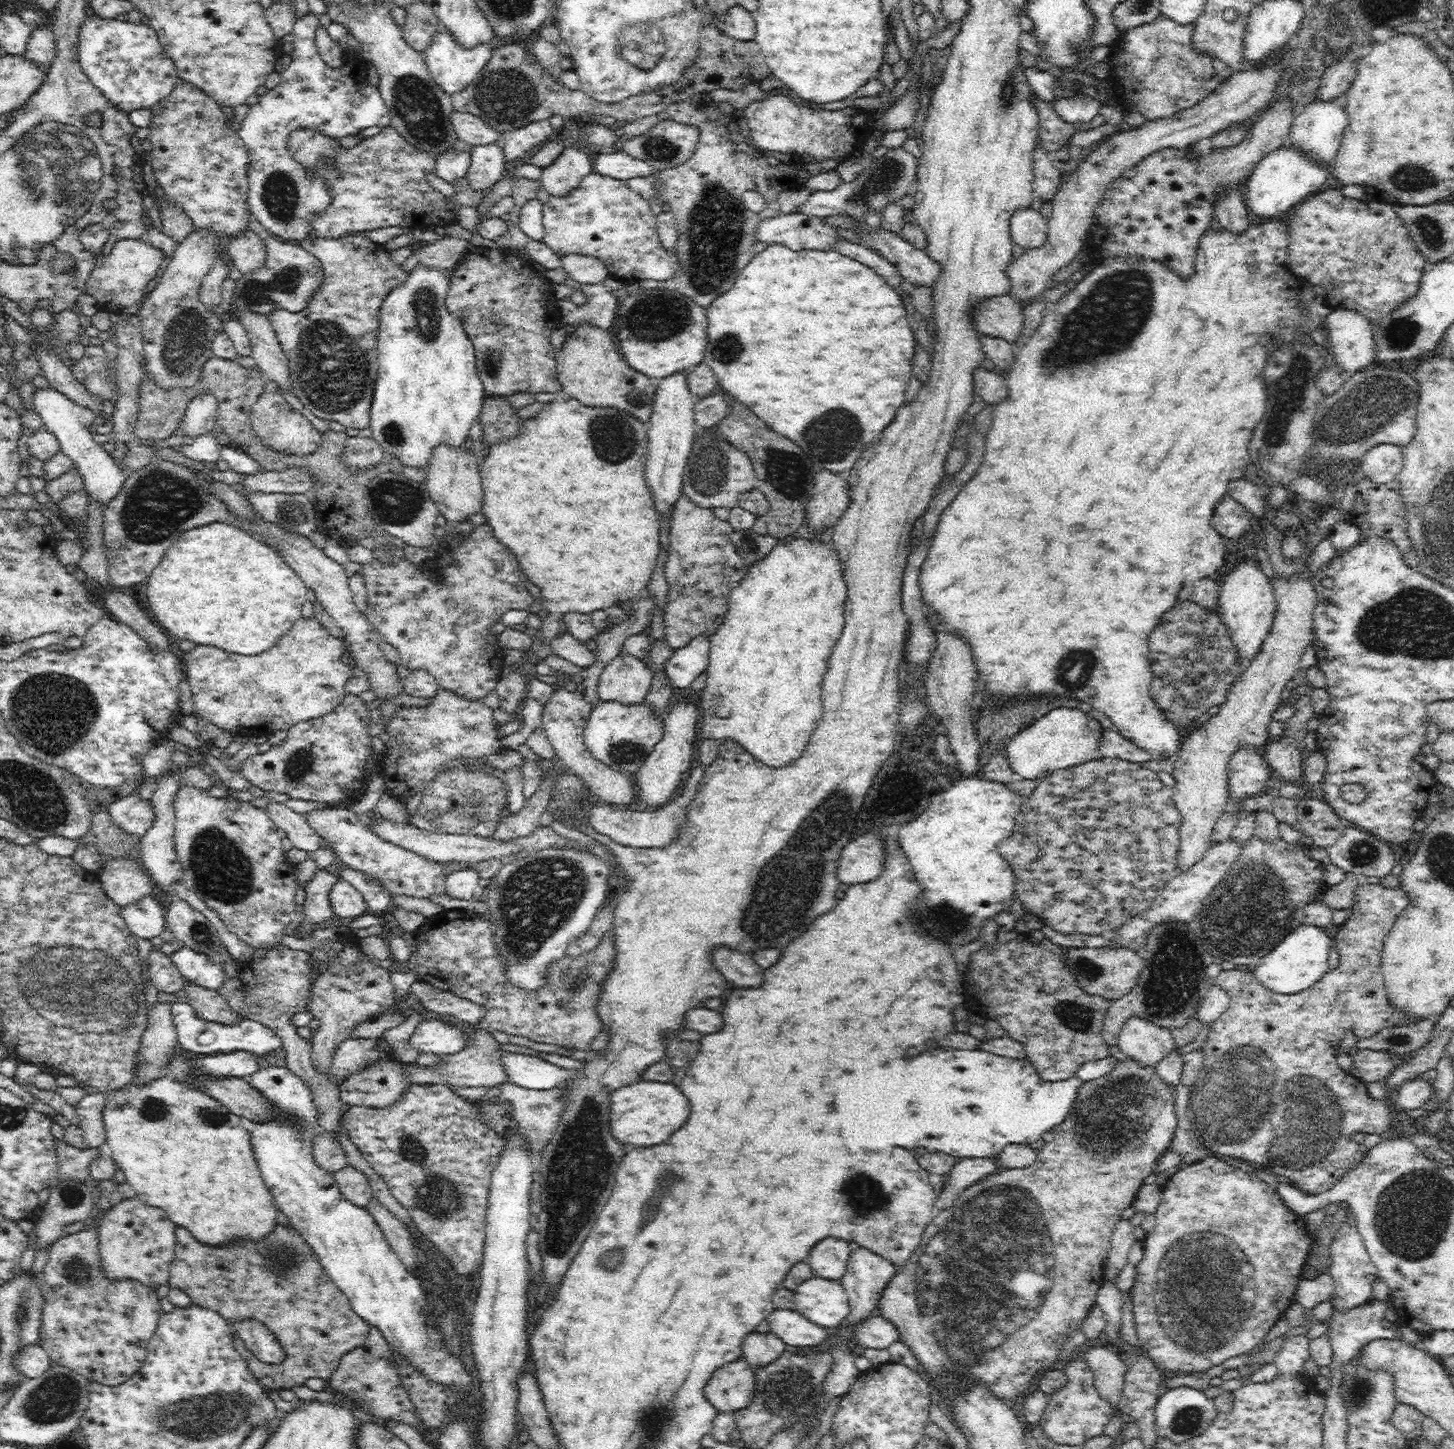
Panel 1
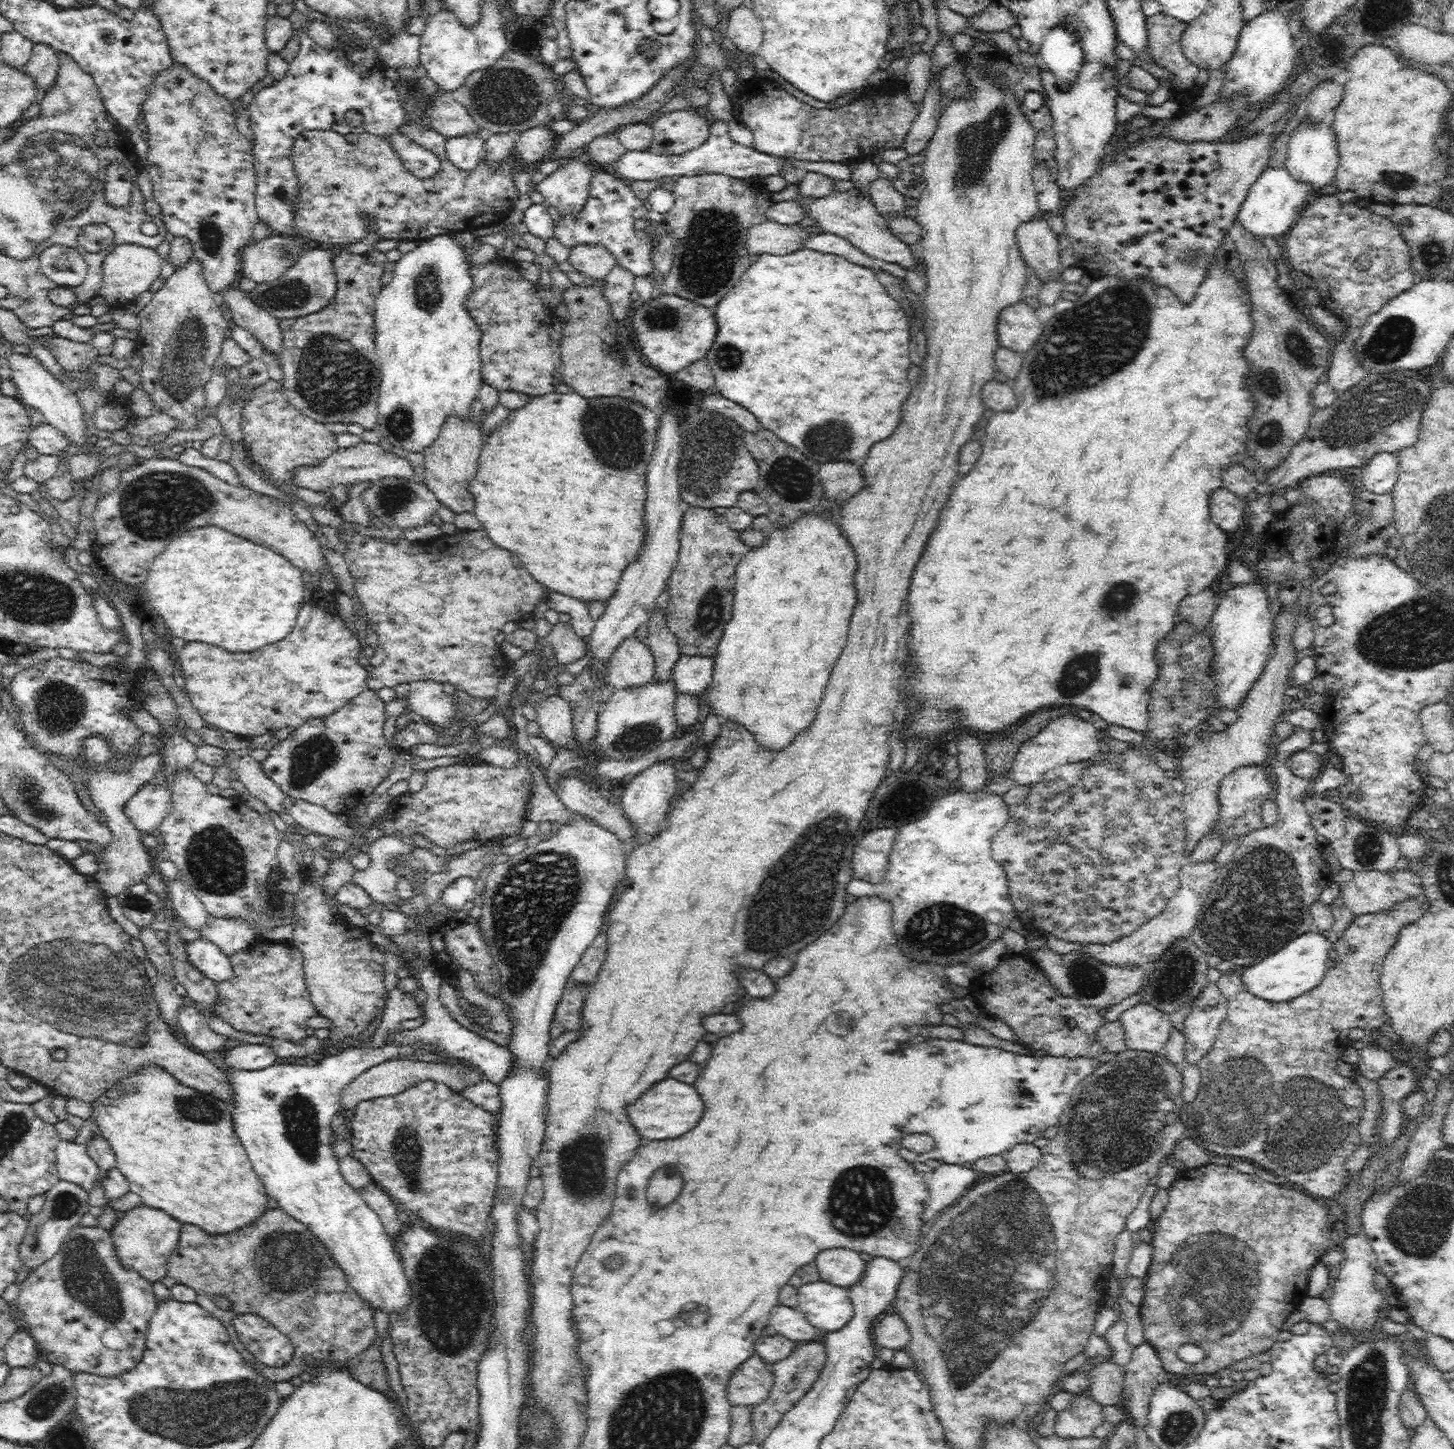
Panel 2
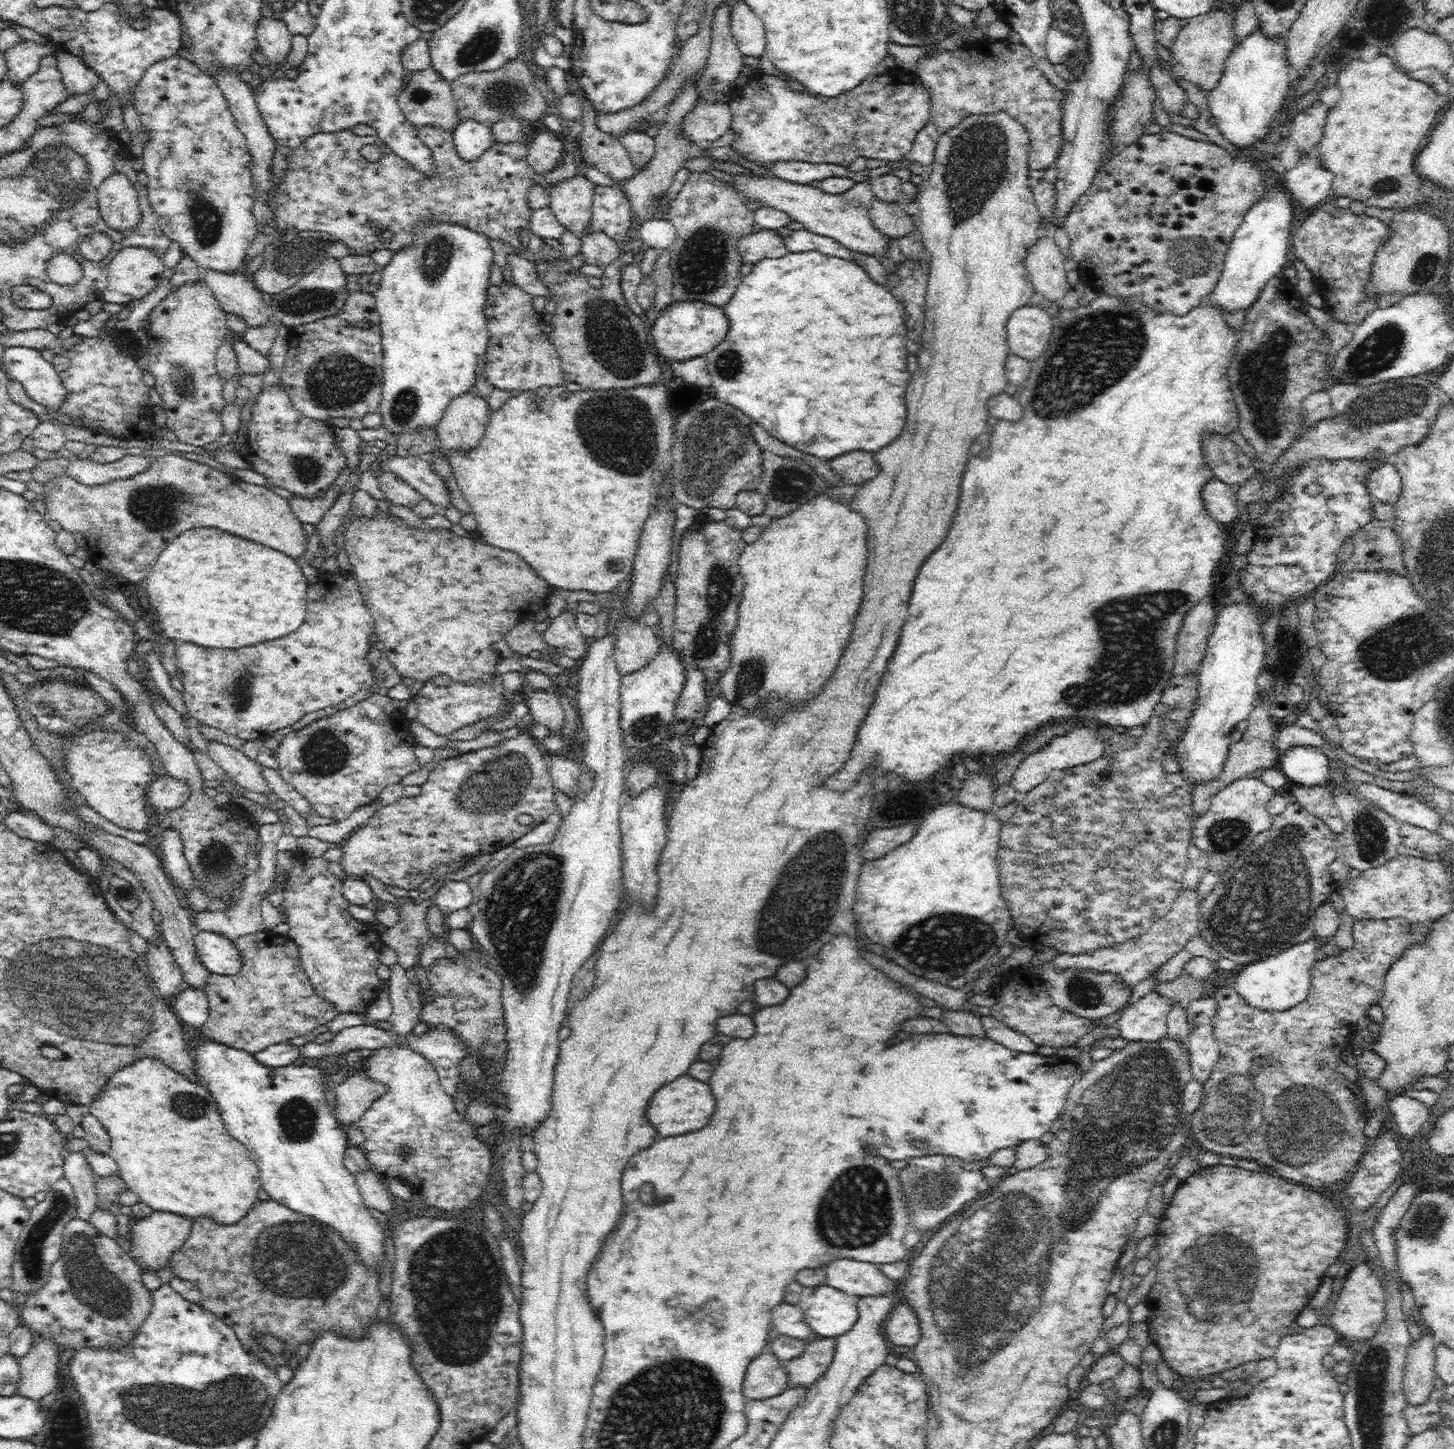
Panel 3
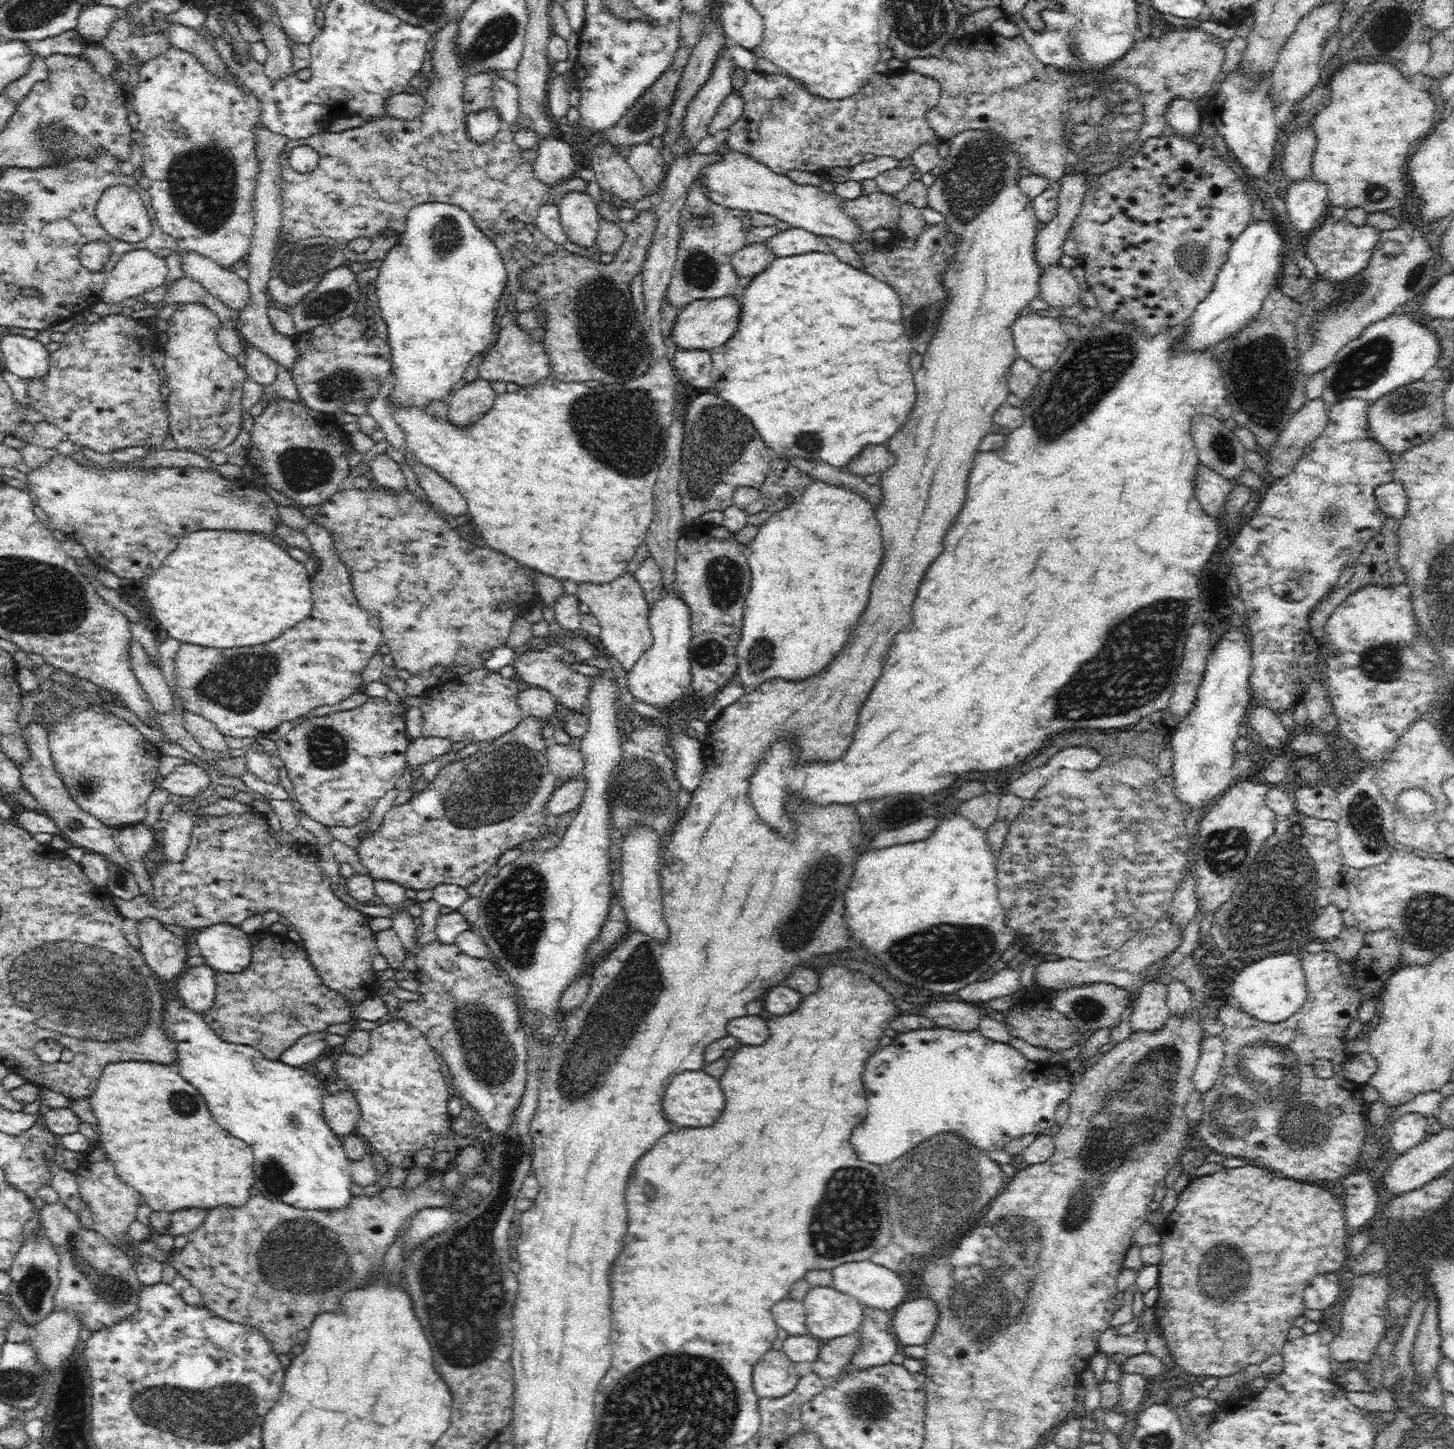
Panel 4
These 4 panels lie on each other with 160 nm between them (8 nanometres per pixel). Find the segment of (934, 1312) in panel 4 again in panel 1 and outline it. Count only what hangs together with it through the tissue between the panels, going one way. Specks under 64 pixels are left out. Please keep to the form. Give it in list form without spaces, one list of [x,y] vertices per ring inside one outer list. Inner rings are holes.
[[[882,1315],[871,1316],[860,1324],[854,1324],[852,1331],[853,1339],[864,1348],[886,1349],[900,1338],[896,1326]]]

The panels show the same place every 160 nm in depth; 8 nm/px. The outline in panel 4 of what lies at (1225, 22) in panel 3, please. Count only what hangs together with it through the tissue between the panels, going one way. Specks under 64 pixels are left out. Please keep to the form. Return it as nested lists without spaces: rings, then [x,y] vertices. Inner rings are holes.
[[[1199,26],[1181,27],[1174,30],[1163,31],[1159,38],[1154,39],[1150,37],[1150,35],[1139,38],[1122,58],[1114,61],[1111,65],[1105,66],[1105,69],[1067,73],[1066,71],[1061,72],[1056,69],[1054,65],[1045,65],[1043,62],[1040,62],[1022,35],[1019,34],[1015,37],[1007,38],[992,31],[991,28],[988,28],[984,31],[977,31],[974,34],[966,34],[965,36],[955,39],[950,44],[946,44],[944,50],[942,50],[938,56],[912,58],[912,60],[906,62],[905,69],[926,75],[927,77],[932,77],[935,81],[938,81],[940,85],[941,94],[938,104],[929,108],[929,112],[926,113],[926,120],[929,122],[932,129],[934,129],[936,137],[948,142],[954,139],[956,134],[964,132],[964,130],[989,130],[998,135],[998,137],[1004,139],[1006,143],[1010,144],[1010,149],[1012,149],[1012,151],[1018,155],[1018,159],[1020,159],[1021,168],[1026,169],[1031,174],[1045,176],[1052,185],[1058,185],[1060,180],[1067,173],[1076,173],[1080,170],[1081,166],[1086,167],[1085,172],[1088,174],[1087,182],[1096,180],[1098,176],[1102,176],[1107,171],[1116,169],[1119,165],[1122,165],[1123,162],[1134,157],[1142,149],[1147,139],[1161,138],[1164,135],[1164,128],[1166,128],[1166,108],[1168,108],[1170,102],[1172,102],[1174,98],[1185,98],[1190,101],[1207,98],[1210,90],[1213,88],[1213,84],[1216,80],[1219,80],[1218,76],[1220,76],[1221,64],[1225,59],[1224,41],[1223,44],[1224,45],[1222,45],[1214,35],[1206,33],[1206,31]]]

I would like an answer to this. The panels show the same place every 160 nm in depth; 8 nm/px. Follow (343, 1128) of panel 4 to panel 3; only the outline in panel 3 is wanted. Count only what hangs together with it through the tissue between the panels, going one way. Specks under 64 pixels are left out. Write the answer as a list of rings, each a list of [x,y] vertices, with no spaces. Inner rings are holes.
[[[363,1070],[346,1078],[343,1082],[334,1085],[336,1106],[334,1117],[345,1129],[355,1125],[362,1116],[377,1102],[387,1091],[383,1082],[367,1077]]]

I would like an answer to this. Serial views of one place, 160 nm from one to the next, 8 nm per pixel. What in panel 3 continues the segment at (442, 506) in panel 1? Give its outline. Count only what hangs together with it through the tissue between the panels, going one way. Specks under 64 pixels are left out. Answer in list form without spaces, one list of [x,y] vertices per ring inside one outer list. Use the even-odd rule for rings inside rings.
[[[468,391],[467,393],[460,394],[459,397],[453,398],[445,410],[445,414],[442,416],[442,420],[437,424],[435,431],[437,432],[437,439],[440,441],[438,448],[433,449],[428,458],[430,458],[430,465],[434,469],[434,473],[438,473],[448,489],[450,489],[450,502],[451,505],[456,507],[462,515],[471,513],[471,506],[466,502],[466,499],[462,496],[460,489],[458,488],[456,479],[453,475],[452,467],[449,463],[449,454],[452,451],[469,451],[482,440],[484,431],[487,424],[490,421],[490,407],[488,407],[488,401],[478,393]]]

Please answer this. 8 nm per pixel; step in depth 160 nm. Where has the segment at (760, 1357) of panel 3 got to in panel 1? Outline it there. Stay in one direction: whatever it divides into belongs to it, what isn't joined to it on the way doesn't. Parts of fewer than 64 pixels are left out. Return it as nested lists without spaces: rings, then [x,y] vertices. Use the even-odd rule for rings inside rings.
[[[740,1358],[718,1368],[704,1386],[706,1399],[720,1413],[732,1413],[752,1402],[756,1386],[755,1367]]]

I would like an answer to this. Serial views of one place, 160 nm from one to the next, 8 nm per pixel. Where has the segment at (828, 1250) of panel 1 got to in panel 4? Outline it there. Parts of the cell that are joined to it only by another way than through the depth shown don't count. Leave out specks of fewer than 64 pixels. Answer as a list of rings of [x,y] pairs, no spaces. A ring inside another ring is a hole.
[[[872,1261],[845,1262],[832,1270],[833,1287],[840,1292],[853,1296],[866,1308],[872,1306],[880,1310],[892,1312],[900,1306],[908,1296],[904,1290],[904,1280],[899,1271],[892,1271]]]

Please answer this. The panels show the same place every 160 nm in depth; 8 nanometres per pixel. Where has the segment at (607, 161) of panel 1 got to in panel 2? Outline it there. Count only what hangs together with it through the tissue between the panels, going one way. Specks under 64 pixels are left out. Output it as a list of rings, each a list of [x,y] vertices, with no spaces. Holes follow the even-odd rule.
[[[715,120],[710,126],[710,137],[694,150],[682,156],[657,156],[648,151],[628,151],[616,161],[613,167],[615,175],[631,183],[633,181],[656,181],[664,177],[688,177],[705,173],[721,173],[732,178],[751,180],[767,176],[780,175],[780,170],[786,161],[781,157],[757,152],[742,144],[734,143],[728,136],[728,125],[721,120]]]

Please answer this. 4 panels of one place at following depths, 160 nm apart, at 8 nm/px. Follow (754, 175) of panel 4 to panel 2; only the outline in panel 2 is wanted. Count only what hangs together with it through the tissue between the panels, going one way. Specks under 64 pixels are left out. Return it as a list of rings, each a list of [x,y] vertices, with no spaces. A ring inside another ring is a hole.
[[[849,189],[844,192],[833,192],[824,198],[808,198],[799,200],[800,205],[808,211],[808,217],[816,220],[823,232],[830,232],[845,238],[857,246],[864,254],[877,260],[896,263],[906,270],[916,264],[916,255],[910,247],[902,242],[889,227],[886,217],[882,217],[870,197],[858,189]]]

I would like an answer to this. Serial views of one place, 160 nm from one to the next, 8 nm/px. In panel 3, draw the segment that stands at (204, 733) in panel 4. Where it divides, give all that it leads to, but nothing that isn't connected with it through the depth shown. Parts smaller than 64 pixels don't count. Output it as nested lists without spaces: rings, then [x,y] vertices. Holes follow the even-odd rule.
[[[210,741],[207,744],[207,751],[211,760],[219,765],[228,779],[254,792],[265,795],[271,792],[270,785],[262,776],[260,764],[247,758],[242,749],[218,741]]]

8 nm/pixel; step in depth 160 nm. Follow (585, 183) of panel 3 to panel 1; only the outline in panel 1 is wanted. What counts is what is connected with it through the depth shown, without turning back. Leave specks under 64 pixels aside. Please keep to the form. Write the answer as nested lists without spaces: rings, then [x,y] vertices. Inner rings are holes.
[[[570,140],[565,150],[543,170],[541,185],[551,196],[566,196],[593,173],[593,157],[587,148],[578,150]]]

